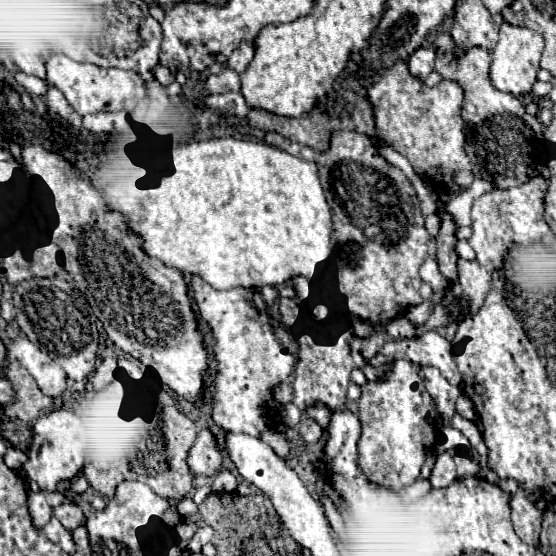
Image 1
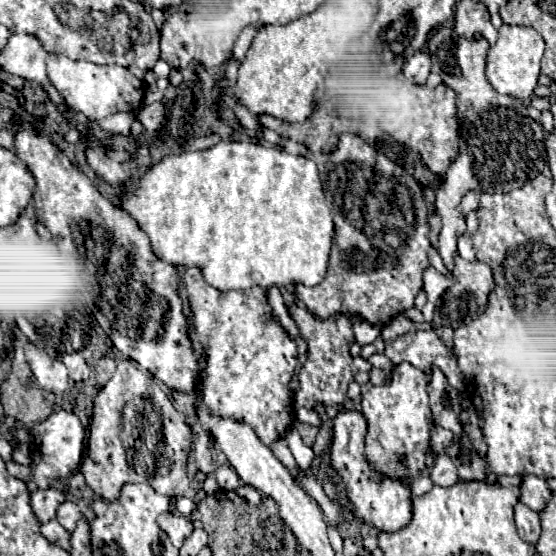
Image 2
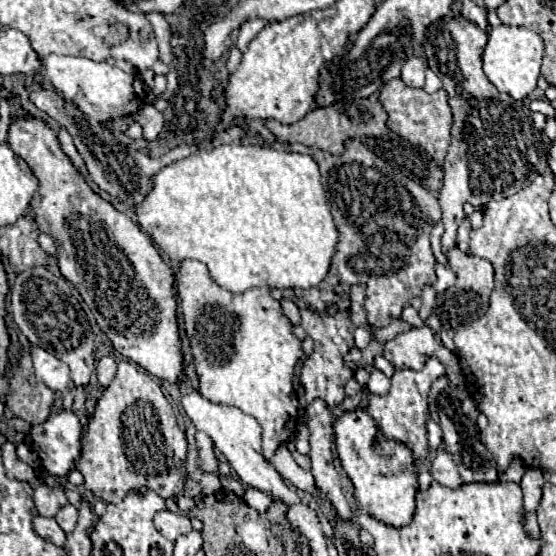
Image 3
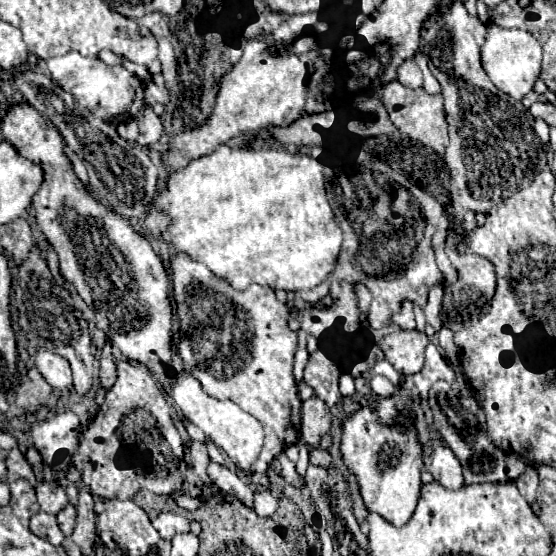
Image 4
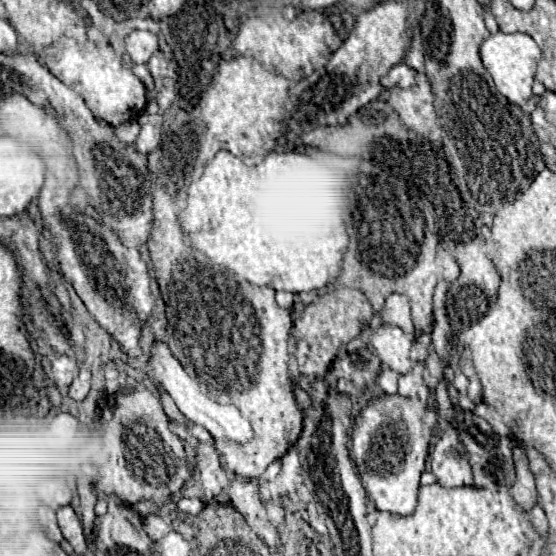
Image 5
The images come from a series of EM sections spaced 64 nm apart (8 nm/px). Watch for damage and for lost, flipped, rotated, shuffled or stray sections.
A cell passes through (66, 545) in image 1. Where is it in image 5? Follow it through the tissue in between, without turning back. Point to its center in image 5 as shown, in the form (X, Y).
(47, 517)

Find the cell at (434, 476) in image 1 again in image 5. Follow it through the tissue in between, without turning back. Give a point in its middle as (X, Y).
(450, 462)

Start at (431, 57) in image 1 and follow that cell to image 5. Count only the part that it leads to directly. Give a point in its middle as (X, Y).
(401, 77)

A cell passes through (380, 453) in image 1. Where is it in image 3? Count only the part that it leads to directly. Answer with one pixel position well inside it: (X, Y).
(402, 415)

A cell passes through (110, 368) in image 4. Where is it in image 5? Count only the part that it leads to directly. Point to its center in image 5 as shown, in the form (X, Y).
(115, 381)

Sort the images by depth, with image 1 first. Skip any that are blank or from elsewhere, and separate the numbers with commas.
1, 2, 3, 4, 5

